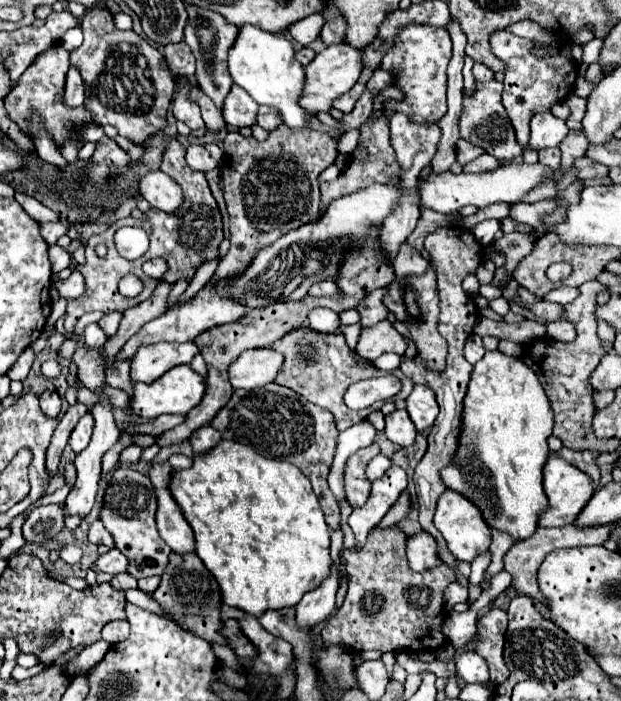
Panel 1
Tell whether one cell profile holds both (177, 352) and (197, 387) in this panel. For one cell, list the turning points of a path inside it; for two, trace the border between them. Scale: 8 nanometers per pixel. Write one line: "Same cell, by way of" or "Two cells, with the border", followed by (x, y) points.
Two cells, with the border (133, 383), (142, 382), (150, 384), (163, 377), (164, 373), (170, 372), (170, 369), (178, 365), (190, 364)

